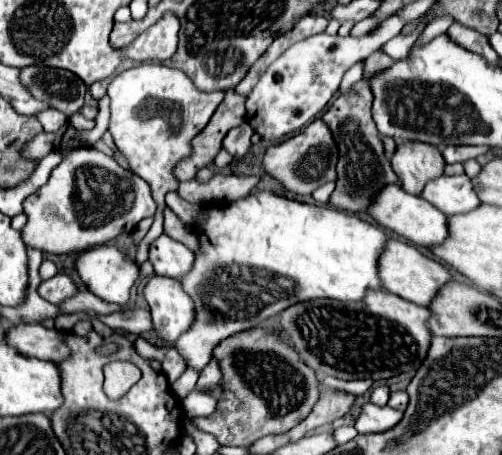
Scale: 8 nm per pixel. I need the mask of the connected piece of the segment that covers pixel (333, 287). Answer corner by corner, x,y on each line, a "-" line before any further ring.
260,192
230,204
222,204
220,208
212,208
208,212
208,220
196,226
194,234
198,236
202,250
196,252
192,274
180,282
196,302
196,322
188,334
180,336
176,348
188,360
188,366
194,366
198,370
210,362
210,354
220,340
242,330
256,328
264,324
264,320
278,316
288,306
318,298
360,302
368,290
382,290
378,260
386,250
390,236
382,228
360,220
357,213
302,204
286,200
272,192

